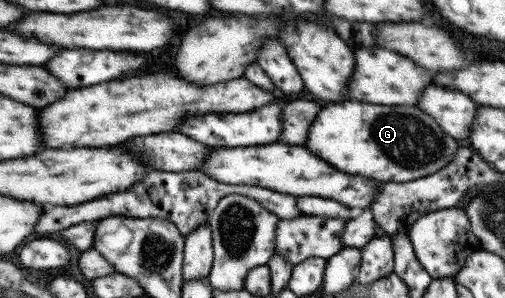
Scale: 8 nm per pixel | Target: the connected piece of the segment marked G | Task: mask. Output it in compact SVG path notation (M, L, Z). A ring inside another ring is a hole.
M349 100L323 107L315 115L313 123L309 125L307 141L305 141L305 149L309 149L319 159L327 161L337 171L371 177L379 182L392 181L395 183L419 179L435 173L451 161L457 148L455 139L441 131L435 120L416 106L375 106L354 100L353 103Z

